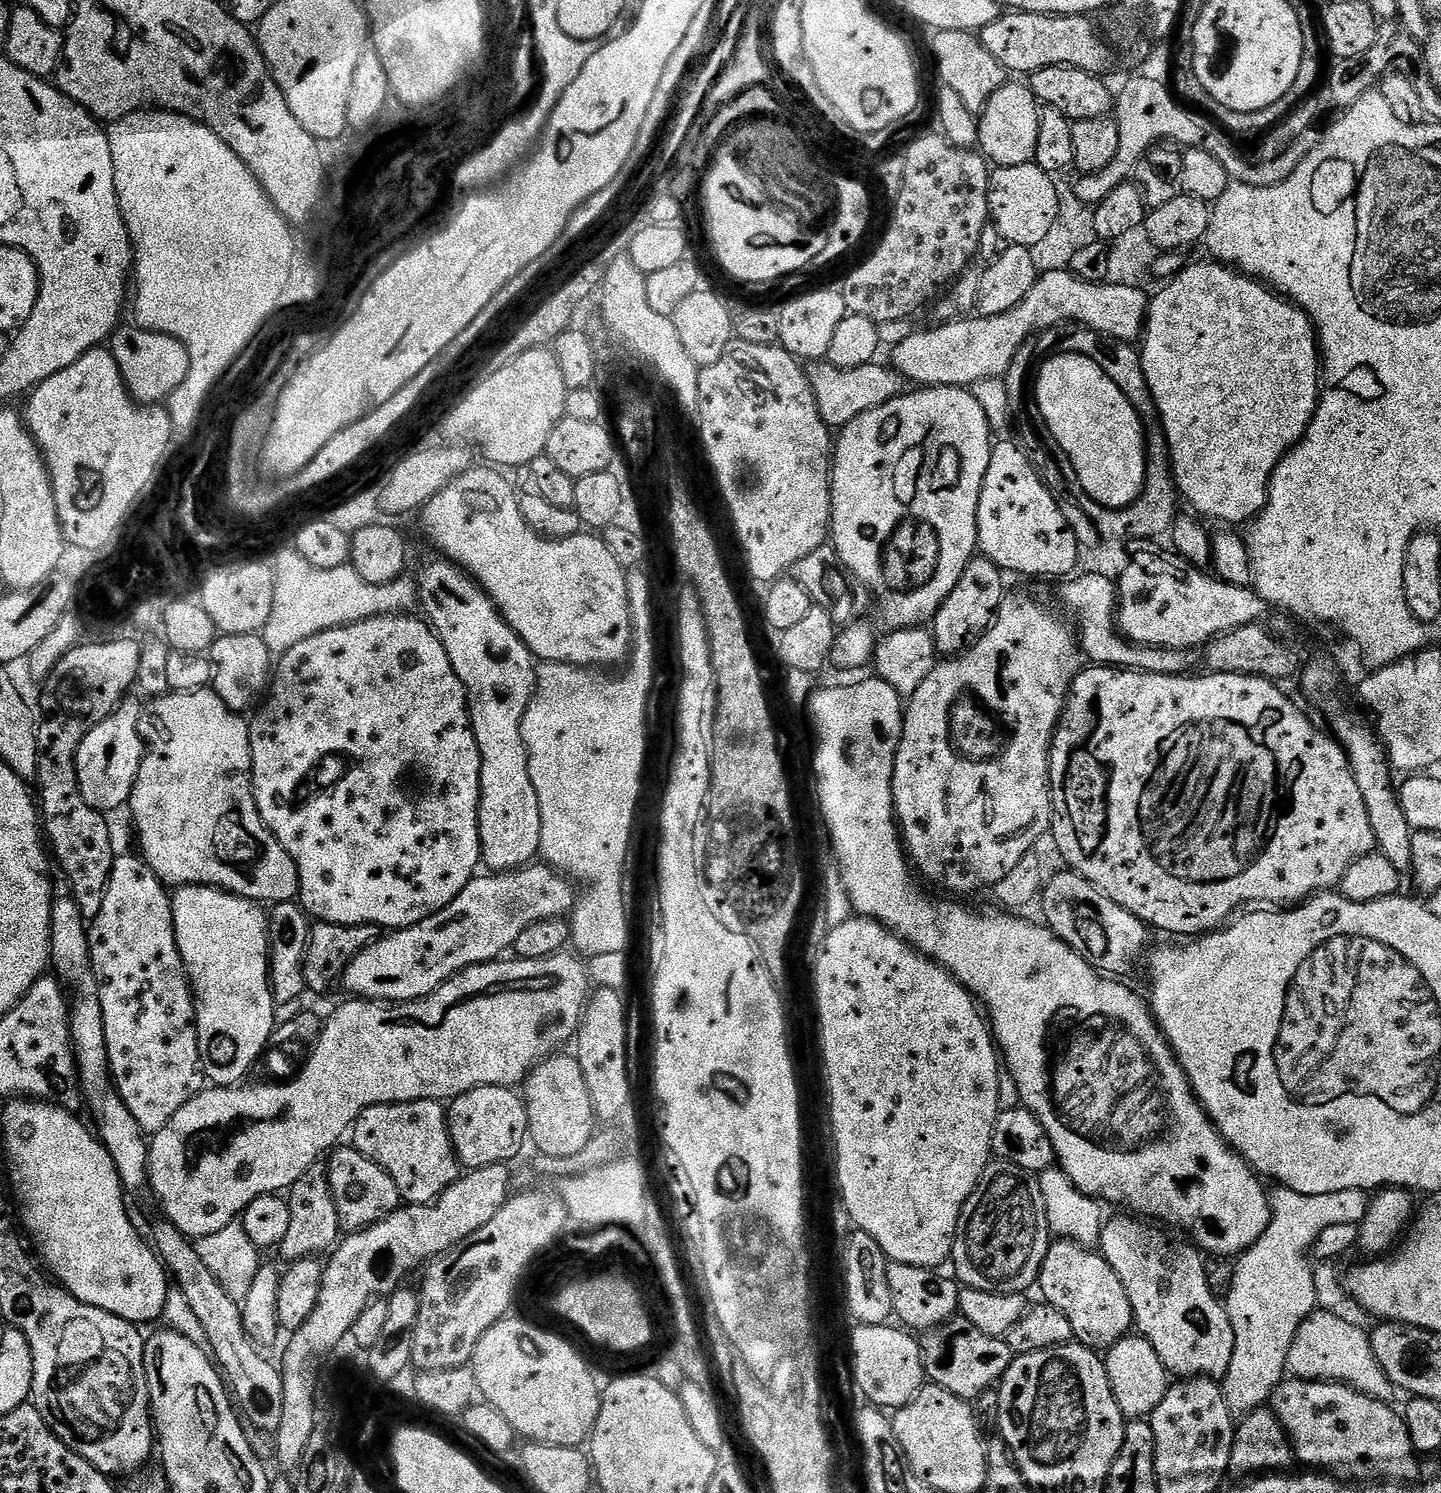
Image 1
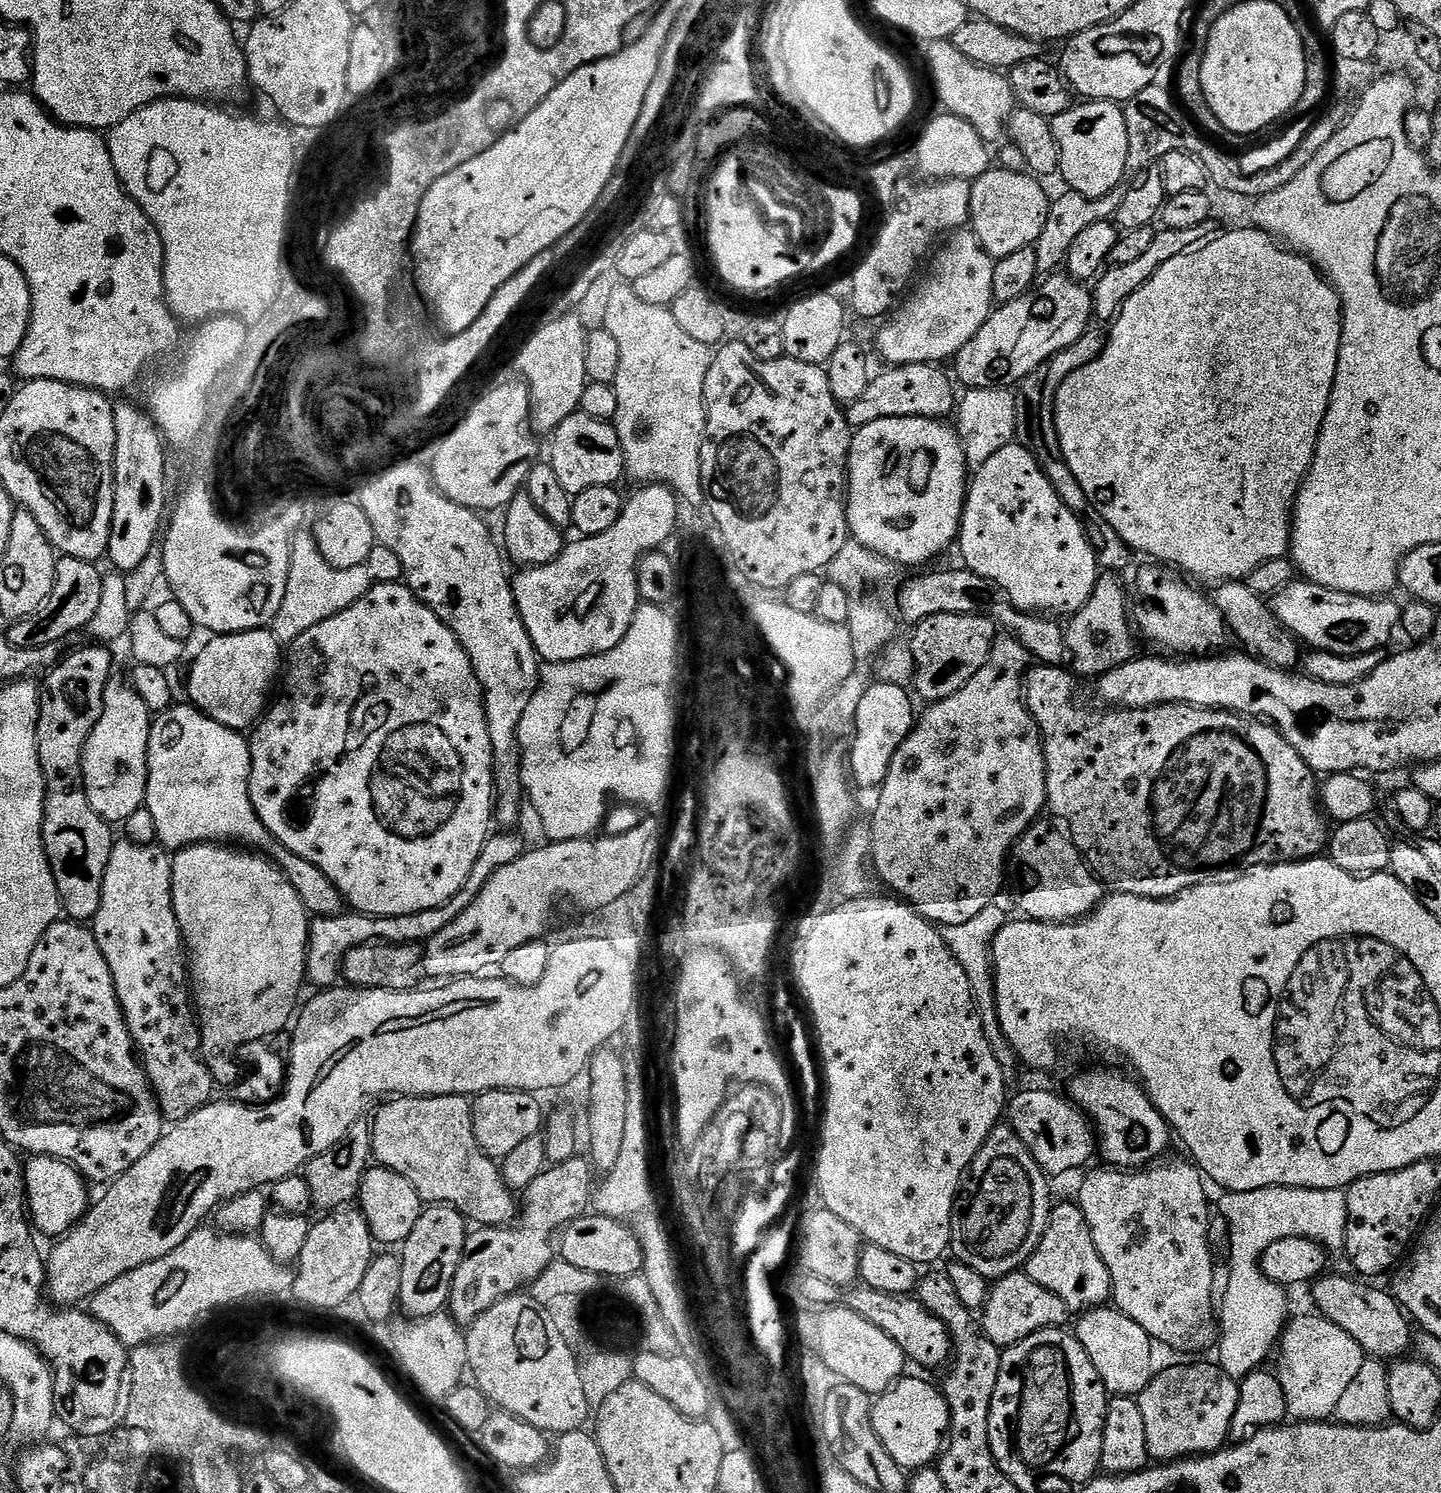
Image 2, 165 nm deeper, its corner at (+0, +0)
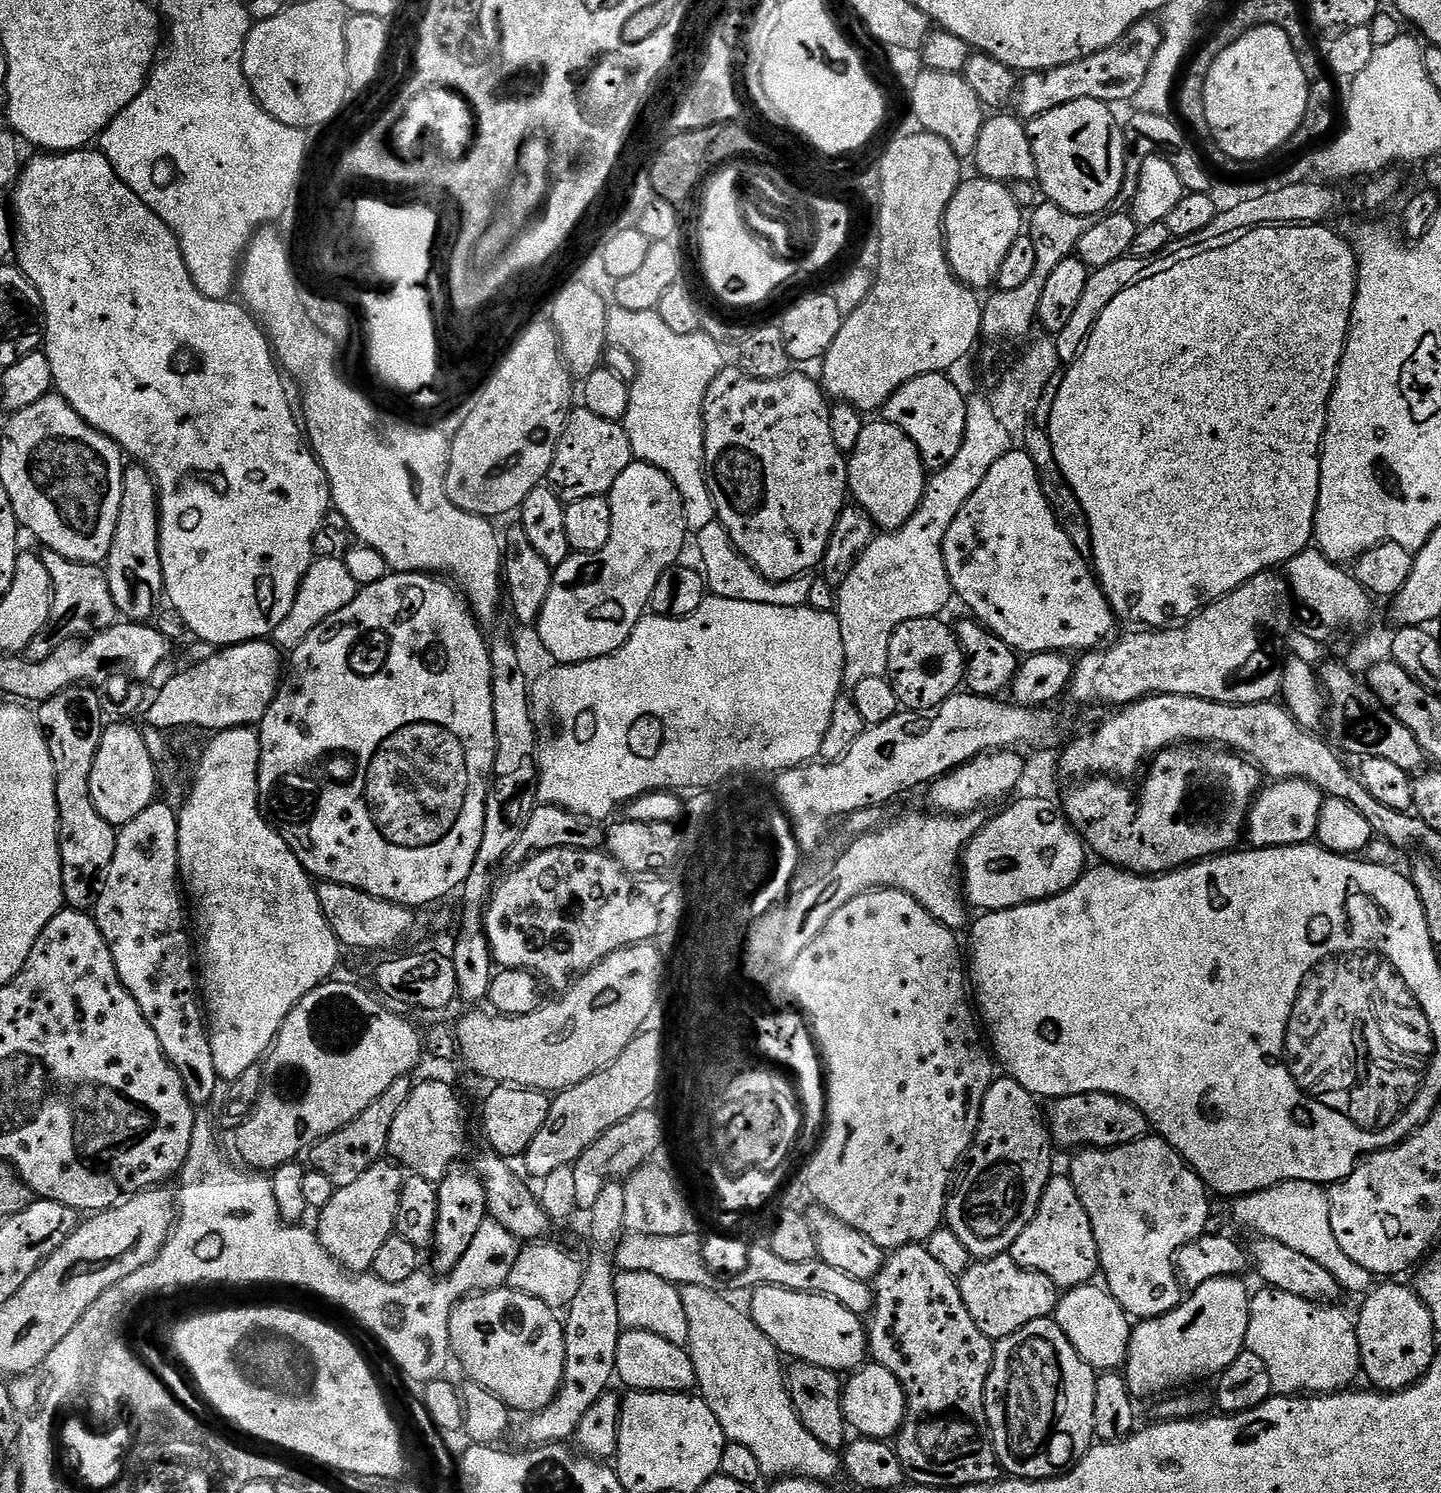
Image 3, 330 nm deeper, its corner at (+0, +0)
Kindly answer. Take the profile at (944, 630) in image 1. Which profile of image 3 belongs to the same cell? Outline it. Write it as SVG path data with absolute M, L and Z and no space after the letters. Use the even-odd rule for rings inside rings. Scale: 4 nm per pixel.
M935 616L911 620L898 626L898 630L894 630L894 638L890 638L887 679L892 681L892 689L901 709L910 712L931 712L942 706L946 698L961 691L965 683L965 656L956 636L956 629L951 623L943 624L942 621L943 619Z

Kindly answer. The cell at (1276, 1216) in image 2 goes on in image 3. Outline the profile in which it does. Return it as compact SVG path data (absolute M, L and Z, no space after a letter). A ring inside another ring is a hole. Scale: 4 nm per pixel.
M1283 1180L1281 1184L1261 1192L1237 1196L1231 1204L1232 1216L1242 1227L1256 1232L1252 1234L1257 1237L1274 1238L1274 1242L1282 1242L1282 1246L1290 1246L1290 1250L1298 1250L1298 1254L1314 1258L1318 1266L1326 1266L1326 1270L1334 1274L1341 1289L1348 1291L1349 1288L1357 1298L1373 1291L1372 1272L1358 1266L1358 1262L1351 1258L1346 1258L1346 1250L1342 1250L1342 1246L1338 1246L1338 1238L1334 1238L1334 1226L1330 1226L1330 1202L1327 1191L1321 1185L1301 1180Z

